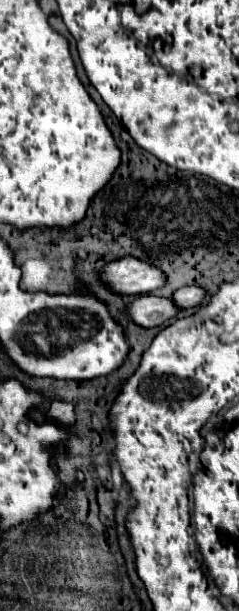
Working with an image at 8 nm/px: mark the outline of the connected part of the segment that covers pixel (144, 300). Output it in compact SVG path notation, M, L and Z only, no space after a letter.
M142 295L130 305L130 317L142 327L158 327L178 315L180 307L168 297Z

